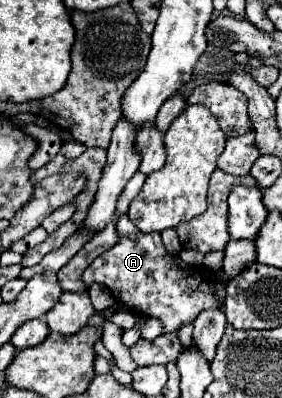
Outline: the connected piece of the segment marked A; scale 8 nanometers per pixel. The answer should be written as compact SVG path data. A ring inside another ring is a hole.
M123 214L115 222L119 240L115 246L99 254L83 272L87 286L93 282L103 284L111 290L113 298L121 304L127 304L131 312L145 312L163 322L163 332L179 330L183 324L193 322L195 316L207 308L219 308L221 304L213 298L215 276L203 266L191 266L171 256L163 242L161 234L143 234L137 232L137 226Z

